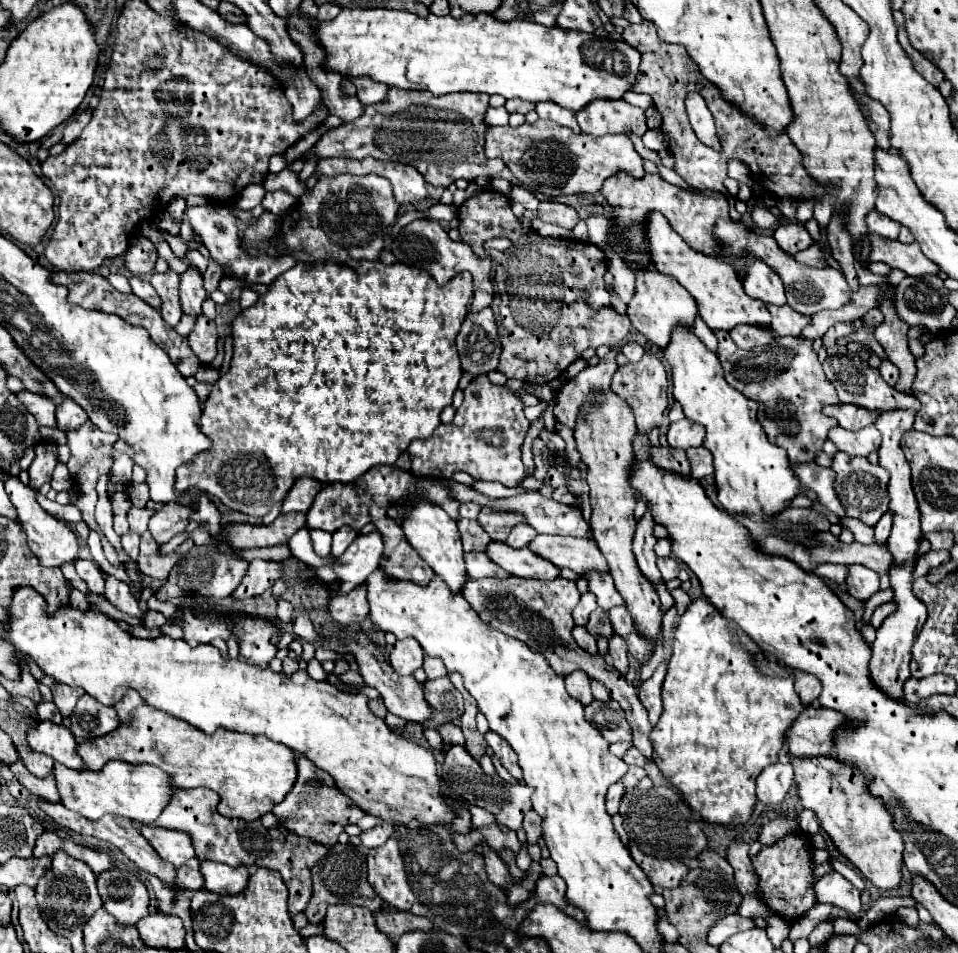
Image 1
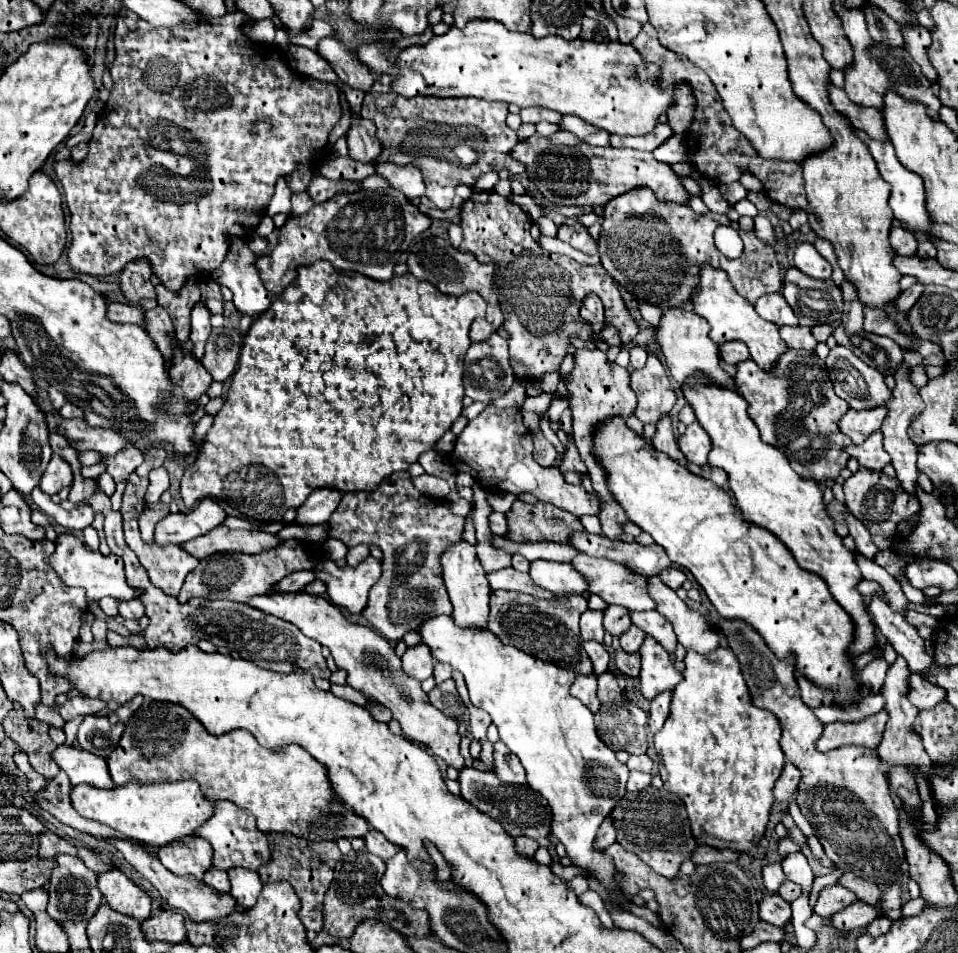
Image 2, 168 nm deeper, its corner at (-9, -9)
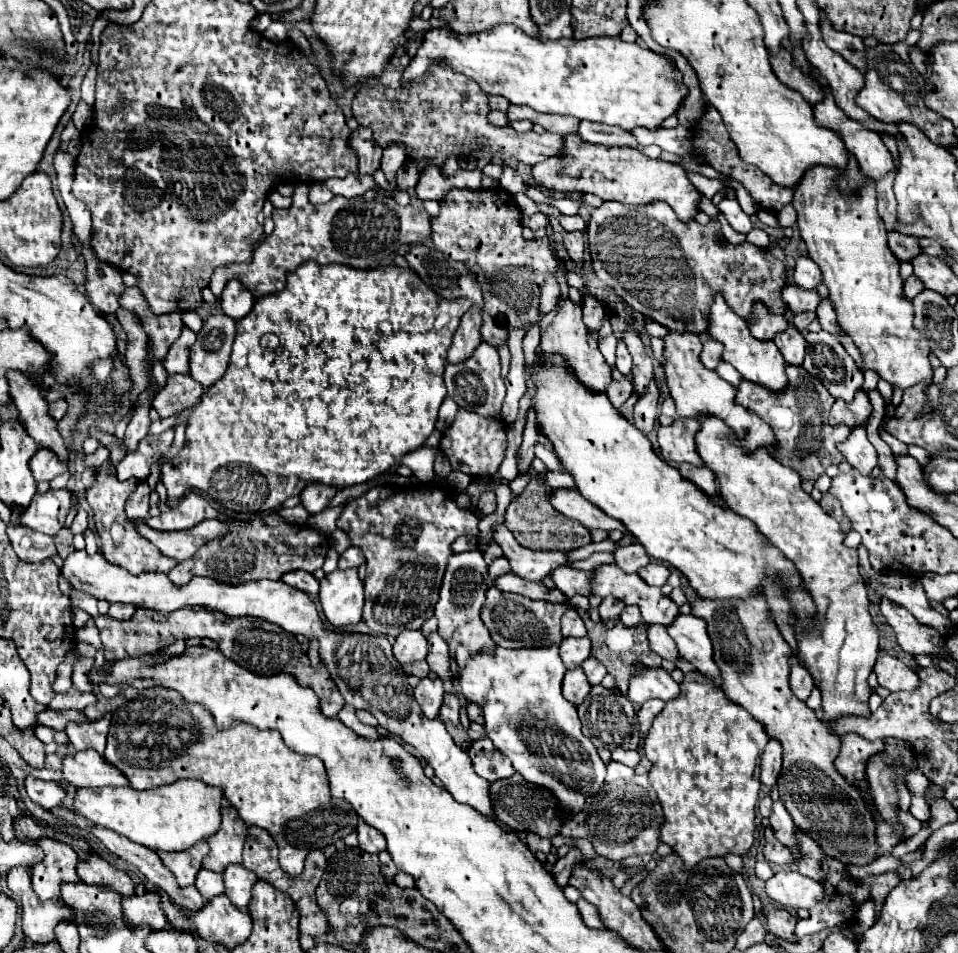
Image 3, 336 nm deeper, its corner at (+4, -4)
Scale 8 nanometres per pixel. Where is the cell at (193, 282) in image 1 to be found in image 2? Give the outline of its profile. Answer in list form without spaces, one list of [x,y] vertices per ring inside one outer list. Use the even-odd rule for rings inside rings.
[[[197,303],[191,311],[191,341],[193,341],[193,357],[197,361],[203,359],[203,353],[205,353],[205,343],[207,343],[207,337],[211,333],[211,323],[209,323],[211,315],[207,311],[207,307],[201,303]]]

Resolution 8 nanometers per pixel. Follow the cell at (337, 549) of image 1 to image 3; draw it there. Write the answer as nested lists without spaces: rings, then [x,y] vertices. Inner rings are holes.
[[[350,546],[344,554],[340,554],[338,568],[358,568],[362,562],[364,562],[364,554],[362,554],[362,550],[356,548],[356,546]]]

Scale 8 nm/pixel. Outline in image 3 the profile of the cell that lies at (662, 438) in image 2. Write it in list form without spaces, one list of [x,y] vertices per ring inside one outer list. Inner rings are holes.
[[[652,382],[650,390],[646,390],[646,394],[634,406],[634,426],[644,434],[650,434],[656,424],[656,410],[658,410],[658,388]]]

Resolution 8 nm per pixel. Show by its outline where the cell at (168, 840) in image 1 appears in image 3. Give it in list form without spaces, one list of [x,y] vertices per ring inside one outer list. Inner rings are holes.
[[[196,842],[194,846],[190,846],[188,850],[182,850],[182,852],[158,850],[162,864],[176,876],[176,880],[182,888],[194,884],[194,878],[196,878],[198,870],[202,868],[202,860],[206,854],[208,854],[206,842]]]

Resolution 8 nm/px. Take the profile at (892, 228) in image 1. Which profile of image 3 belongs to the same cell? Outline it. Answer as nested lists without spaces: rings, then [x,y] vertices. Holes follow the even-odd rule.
[[[896,230],[888,232],[888,246],[900,262],[908,262],[910,258],[916,258],[920,254],[918,240],[914,236],[906,236]]]

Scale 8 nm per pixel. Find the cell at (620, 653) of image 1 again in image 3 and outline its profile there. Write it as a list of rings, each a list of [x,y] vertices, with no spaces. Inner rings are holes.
[[[626,606],[620,614],[620,620],[624,626],[638,626],[642,622],[642,618],[638,614],[638,606]]]

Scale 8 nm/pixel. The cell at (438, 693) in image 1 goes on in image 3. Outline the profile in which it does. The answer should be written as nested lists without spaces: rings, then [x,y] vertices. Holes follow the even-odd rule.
[[[424,678],[414,688],[414,698],[422,706],[422,712],[426,718],[436,718],[440,712],[440,706],[444,702],[444,688],[440,678]]]

